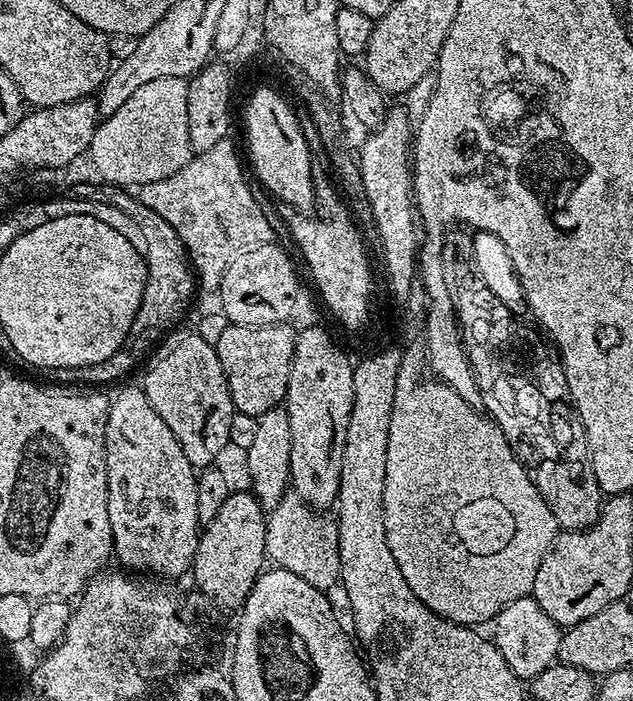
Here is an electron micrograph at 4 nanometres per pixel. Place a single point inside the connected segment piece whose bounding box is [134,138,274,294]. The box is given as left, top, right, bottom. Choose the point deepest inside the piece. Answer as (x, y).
(209, 201)

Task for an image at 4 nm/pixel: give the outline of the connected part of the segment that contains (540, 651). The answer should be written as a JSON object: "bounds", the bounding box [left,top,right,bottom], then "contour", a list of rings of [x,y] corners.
{"bounds":[492,596,563,680],"contour":[[[523,596],[510,602],[492,622],[494,634],[492,641],[498,646],[499,653],[521,680],[531,680],[557,661],[563,631],[531,596]]]}

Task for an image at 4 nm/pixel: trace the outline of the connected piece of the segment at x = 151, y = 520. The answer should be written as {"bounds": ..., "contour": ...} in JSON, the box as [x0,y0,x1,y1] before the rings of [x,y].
{"bounds":[104,386,202,578],"contour":[[[136,386],[136,388],[124,388],[116,397],[114,395],[111,397],[108,405],[108,417],[106,418],[106,454],[104,457],[106,458],[106,482],[108,483],[108,505],[110,506],[110,530],[112,531],[112,546],[115,559],[117,561],[120,559],[121,562],[125,564],[121,564],[125,569],[131,570],[136,574],[151,574],[156,578],[164,578],[160,576],[180,576],[183,572],[185,575],[185,573],[191,569],[192,563],[194,562],[194,554],[198,550],[198,542],[200,541],[200,534],[202,531],[202,525],[198,518],[198,490],[196,489],[196,477],[198,472],[197,469],[192,467],[191,462],[186,458],[186,454],[182,454],[182,446],[178,446],[178,438],[174,438],[174,433],[171,432],[170,426],[166,426],[166,422],[162,422],[162,418],[158,414],[158,410],[154,410],[154,406],[150,406],[150,398],[146,398],[143,387]]]}

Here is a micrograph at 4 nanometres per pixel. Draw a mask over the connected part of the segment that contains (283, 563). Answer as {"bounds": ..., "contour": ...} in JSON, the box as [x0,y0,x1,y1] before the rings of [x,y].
{"bounds":[266,490,340,590],"contour":[[[289,490],[285,492],[282,502],[267,513],[266,519],[267,559],[275,567],[290,570],[290,574],[298,574],[298,578],[321,590],[329,590],[340,584],[338,530],[331,515],[304,503],[297,492]]]}

